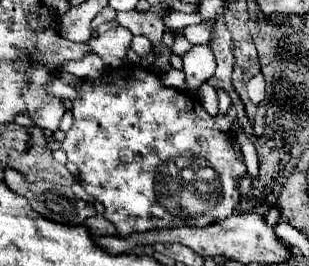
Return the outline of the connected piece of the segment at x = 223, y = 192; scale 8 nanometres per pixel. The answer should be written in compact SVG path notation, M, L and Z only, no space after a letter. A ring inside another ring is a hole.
M134 65L108 69L100 79L80 79L76 87L78 99L72 101L74 123L62 141L62 149L68 161L78 167L80 185L86 193L104 203L104 217L116 225L118 235L184 225L204 227L232 215L240 201L238 183L246 175L246 163L238 143L238 129L234 127L236 107L230 105L226 115L216 113L212 117L196 97L166 87L160 77L156 71ZM186 167L194 169L194 179L182 179Z

